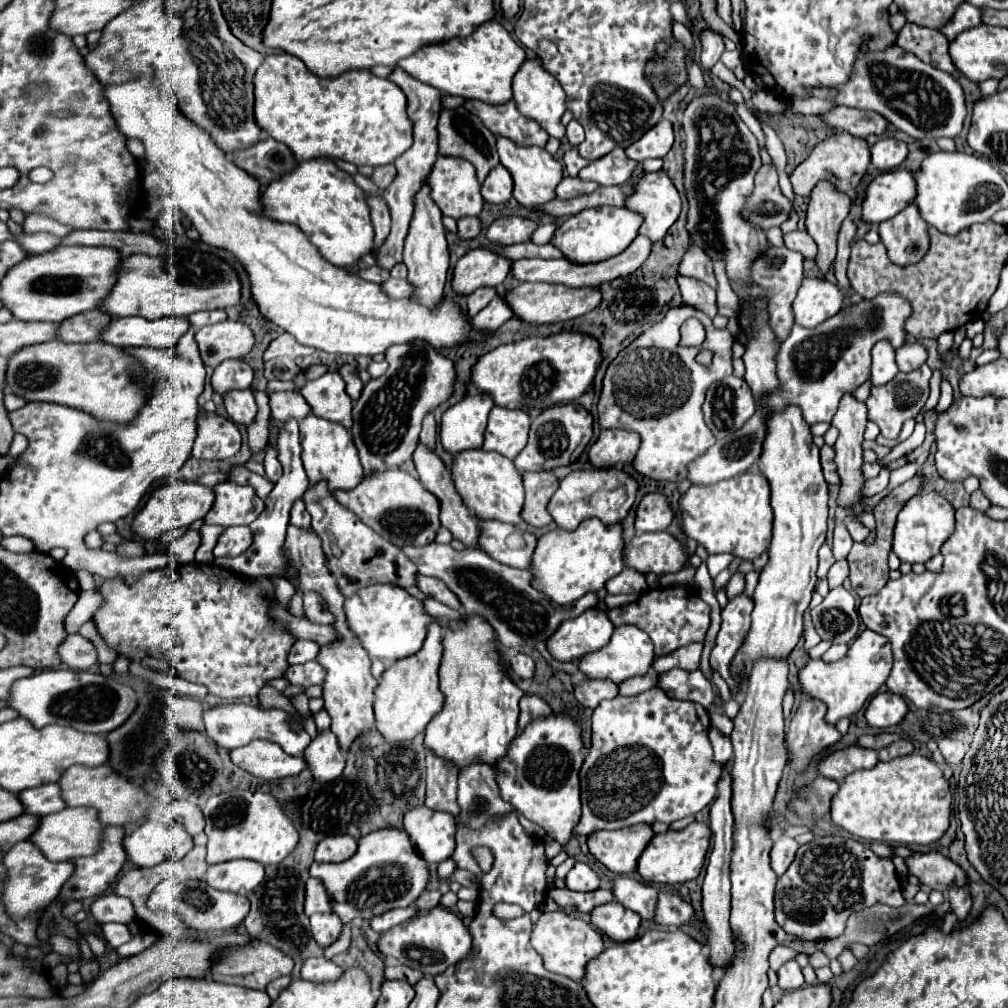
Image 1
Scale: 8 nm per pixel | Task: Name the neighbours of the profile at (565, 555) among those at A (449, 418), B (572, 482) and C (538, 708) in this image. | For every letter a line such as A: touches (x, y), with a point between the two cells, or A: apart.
A: apart
B: touches (586, 519)
C: apart

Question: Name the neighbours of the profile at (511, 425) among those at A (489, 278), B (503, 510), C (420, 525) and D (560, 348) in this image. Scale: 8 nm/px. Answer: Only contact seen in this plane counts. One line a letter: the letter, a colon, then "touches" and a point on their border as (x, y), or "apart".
A: apart
B: touches (498, 453)
C: apart
D: touches (511, 409)

